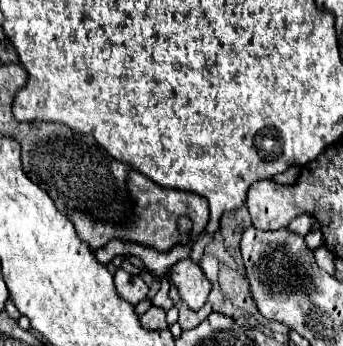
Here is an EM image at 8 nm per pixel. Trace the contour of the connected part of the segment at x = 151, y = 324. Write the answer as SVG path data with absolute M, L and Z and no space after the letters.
M151 306L139 320L141 320L141 326L147 330L165 330L167 328L165 312L161 308L155 308L155 306Z

